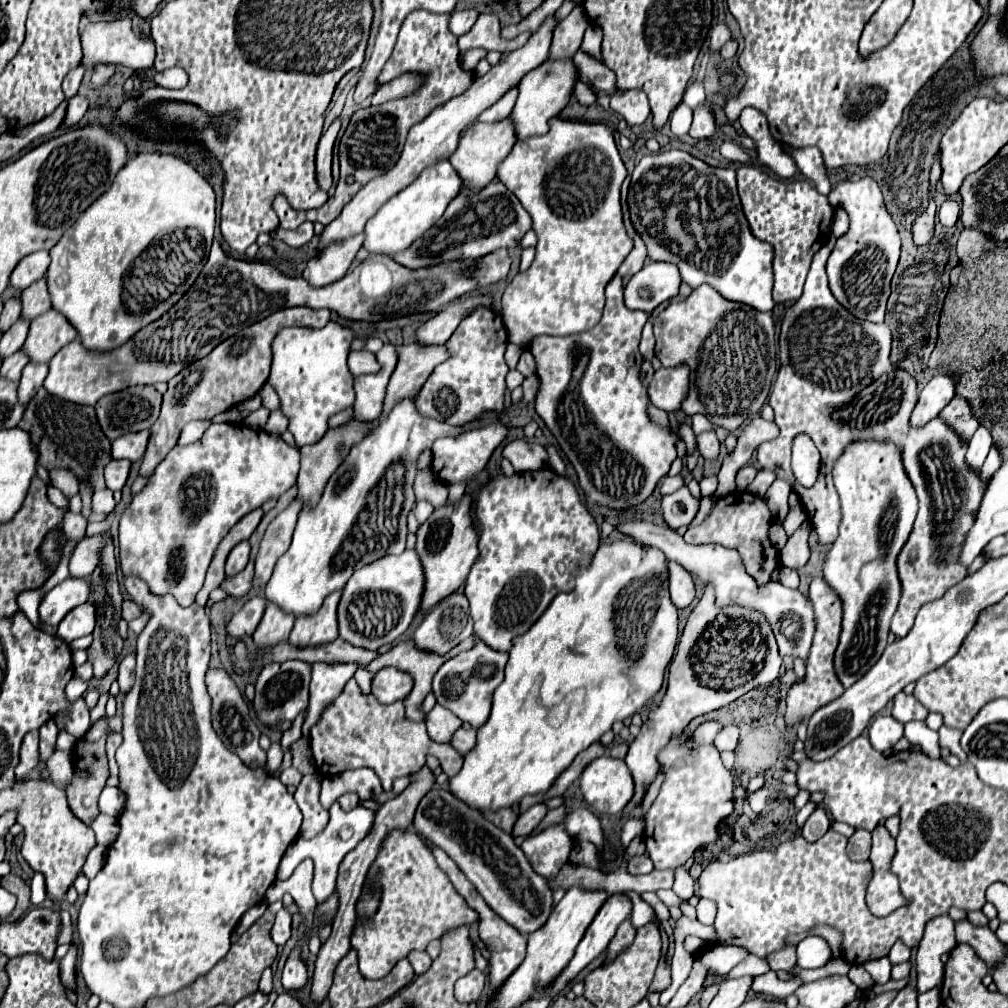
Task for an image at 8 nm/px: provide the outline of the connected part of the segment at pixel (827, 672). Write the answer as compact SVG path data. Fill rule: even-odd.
M815 578L809 586L809 600L815 608L815 616L817 616L817 630L815 630L815 638L813 638L813 646L807 658L807 676L805 680L799 680L791 686L789 696L787 696L787 724L797 726L799 720L807 720L817 708L829 704L831 700L839 698L843 694L843 684L839 682L835 668L833 668L833 654L835 648L839 644L839 634L841 634L841 618L843 618L843 610L841 610L841 600L837 596L837 592L833 588L829 588L829 584L823 578Z

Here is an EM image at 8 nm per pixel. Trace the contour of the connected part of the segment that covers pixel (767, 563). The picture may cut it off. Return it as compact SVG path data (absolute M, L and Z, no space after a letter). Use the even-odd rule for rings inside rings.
M733 492L725 498L719 498L713 510L709 512L709 516L699 526L691 526L683 538L689 544L719 544L725 548L735 548L745 562L747 574L755 578L759 586L763 586L767 582L779 582L779 572L781 572L777 550L769 540L771 524L773 524L773 516L761 496L749 492Z

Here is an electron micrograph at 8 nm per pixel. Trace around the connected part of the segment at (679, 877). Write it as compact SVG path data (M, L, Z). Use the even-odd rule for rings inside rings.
M682 866L678 867L675 871L673 892L675 892L683 902L687 902L687 900L695 894L695 880L689 876L689 872Z

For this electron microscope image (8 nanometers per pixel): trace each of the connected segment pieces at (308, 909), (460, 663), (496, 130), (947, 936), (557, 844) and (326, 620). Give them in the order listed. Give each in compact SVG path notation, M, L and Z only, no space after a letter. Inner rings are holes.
M303 860L289 880L279 882L275 880L265 894L267 903L273 903L282 899L282 893L289 893L293 900L299 904L301 914L311 914L315 910L315 896L311 892L311 880L313 880L313 860Z
M477 640L471 650L465 650L453 658L449 658L435 674L433 678L433 694L437 698L437 704L441 704L447 710L465 710L463 716L459 716L463 722L469 722L473 728L481 728L491 712L491 698L495 688L503 682L503 668L507 664L507 652L493 652L485 642ZM471 710L481 710L479 714L473 714Z
M503 118L495 124L483 124L483 122L475 122L459 140L457 150L451 154L449 162L453 164L453 168L459 172L461 180L463 180L463 188L469 188L473 192L481 190L483 186L487 186L497 172L499 162L511 152L513 144L517 142L517 136L513 132L513 124L509 118Z
M949 916L931 918L925 924L925 934L917 948L915 958L915 974L917 974L917 992L923 994L943 982L943 962L941 954L951 952L955 948L955 932L953 920Z
M551 824L545 830L527 836L521 844L521 850L539 876L555 878L569 862L573 846L575 840L567 834L565 824Z
M333 592L329 598L325 598L323 606L309 616L297 616L295 628L289 636L289 642L293 646L317 646L333 642L337 634L337 604L341 600L341 592Z

